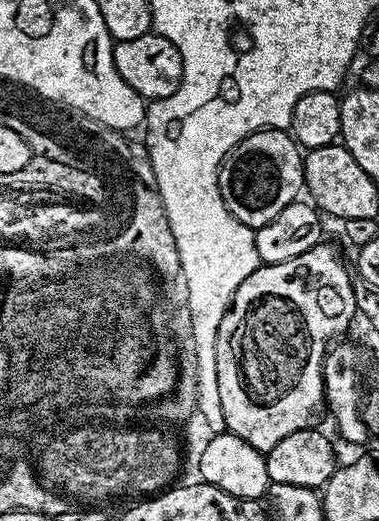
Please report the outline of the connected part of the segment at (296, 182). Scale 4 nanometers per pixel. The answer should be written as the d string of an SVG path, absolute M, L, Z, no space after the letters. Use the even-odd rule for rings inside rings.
M259 130L242 138L219 166L219 195L225 208L254 231L269 225L286 205L296 201L304 186L303 154L287 130Z

